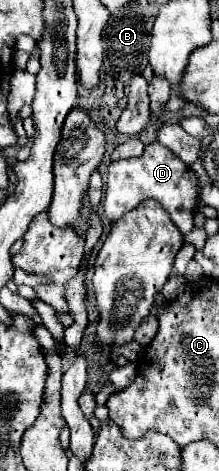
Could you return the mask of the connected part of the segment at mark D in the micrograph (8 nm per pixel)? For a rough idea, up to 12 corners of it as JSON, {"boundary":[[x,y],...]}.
{"boundary":[[159,142],[141,158],[111,162],[105,216],[143,200],[193,228],[195,172]]}

